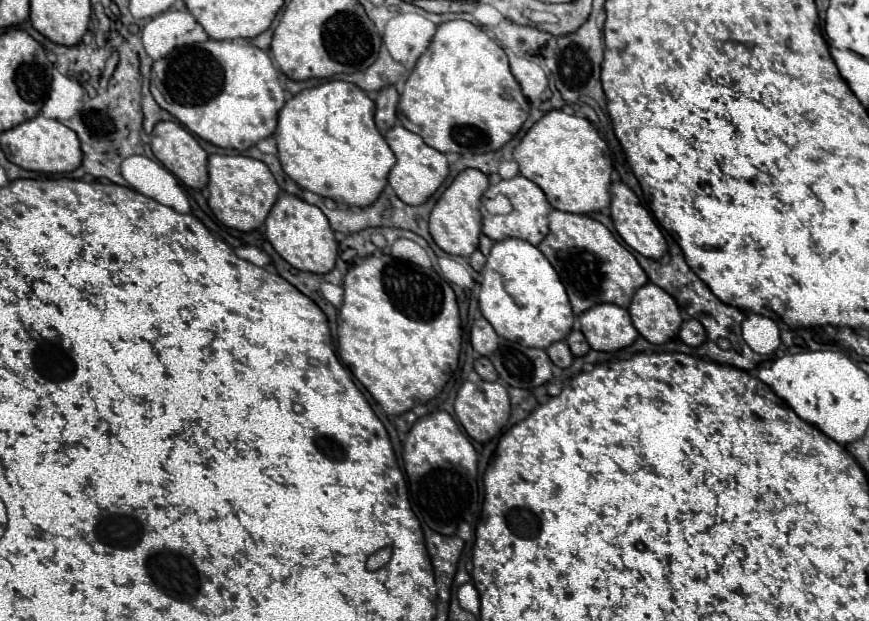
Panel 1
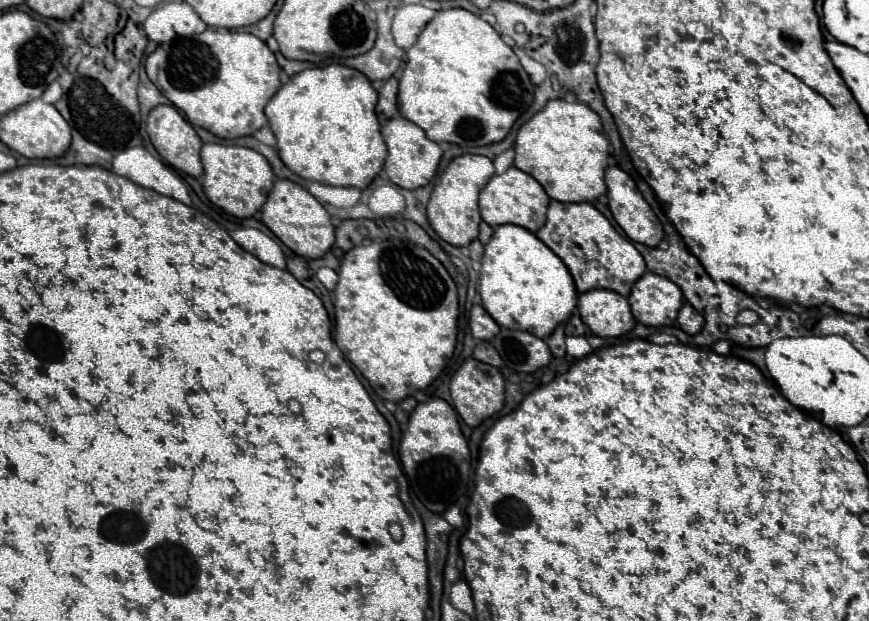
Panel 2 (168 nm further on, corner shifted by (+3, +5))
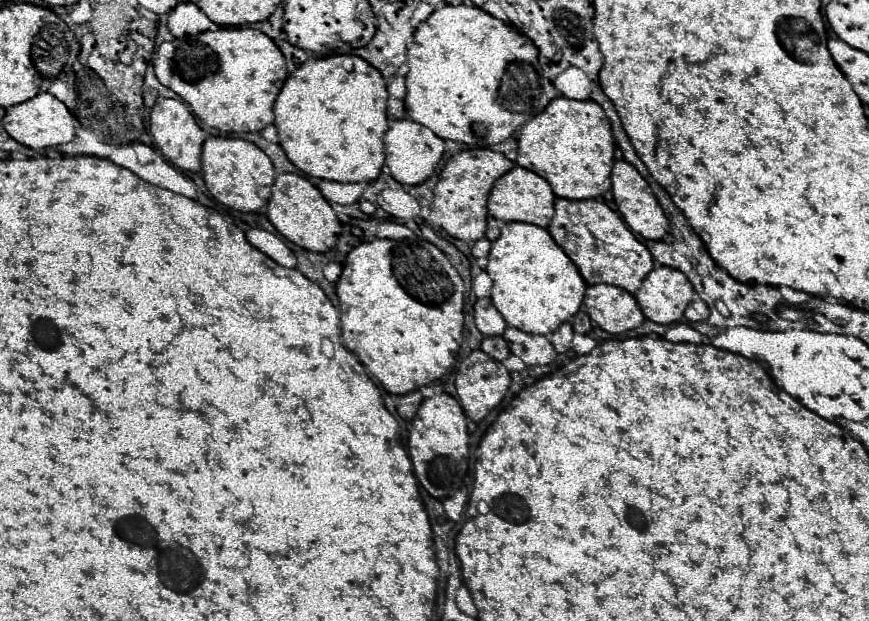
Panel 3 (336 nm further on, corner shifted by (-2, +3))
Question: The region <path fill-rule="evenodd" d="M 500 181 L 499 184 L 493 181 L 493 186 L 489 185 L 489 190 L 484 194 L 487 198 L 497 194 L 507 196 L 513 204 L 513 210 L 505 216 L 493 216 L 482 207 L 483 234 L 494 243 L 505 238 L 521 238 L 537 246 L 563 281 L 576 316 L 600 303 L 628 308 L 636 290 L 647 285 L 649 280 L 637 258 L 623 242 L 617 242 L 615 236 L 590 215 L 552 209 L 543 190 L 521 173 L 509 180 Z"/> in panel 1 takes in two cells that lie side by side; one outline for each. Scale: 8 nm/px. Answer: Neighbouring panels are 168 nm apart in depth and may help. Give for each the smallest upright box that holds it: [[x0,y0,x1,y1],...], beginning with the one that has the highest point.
[[480,173,552,246],[537,209,649,316]]

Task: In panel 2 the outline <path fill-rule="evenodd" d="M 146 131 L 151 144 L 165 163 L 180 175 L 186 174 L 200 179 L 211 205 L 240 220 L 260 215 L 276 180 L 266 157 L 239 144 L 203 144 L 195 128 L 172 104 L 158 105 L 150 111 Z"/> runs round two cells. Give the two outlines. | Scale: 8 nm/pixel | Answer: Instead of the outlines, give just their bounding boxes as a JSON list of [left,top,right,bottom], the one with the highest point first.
[[146,105,203,179],[200,142,276,220]]

